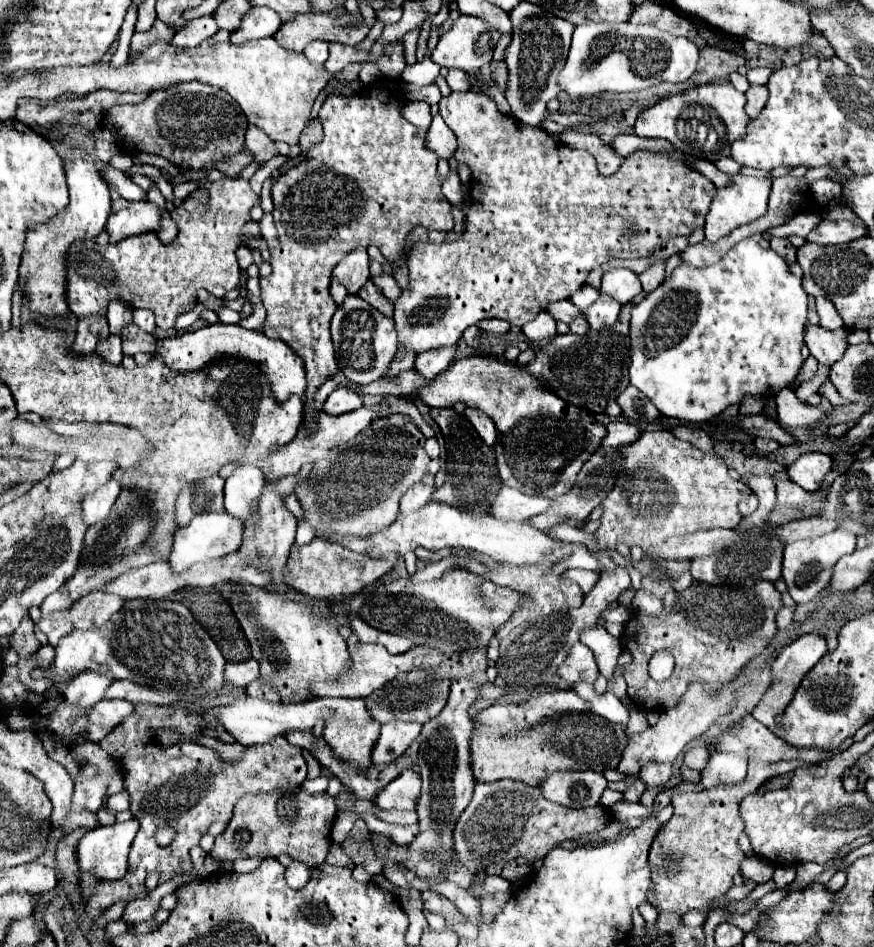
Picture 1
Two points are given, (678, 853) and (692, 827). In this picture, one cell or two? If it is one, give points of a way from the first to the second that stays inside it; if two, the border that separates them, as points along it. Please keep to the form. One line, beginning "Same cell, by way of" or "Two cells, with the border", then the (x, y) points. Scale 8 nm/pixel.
Same cell, by way of (684, 840)

